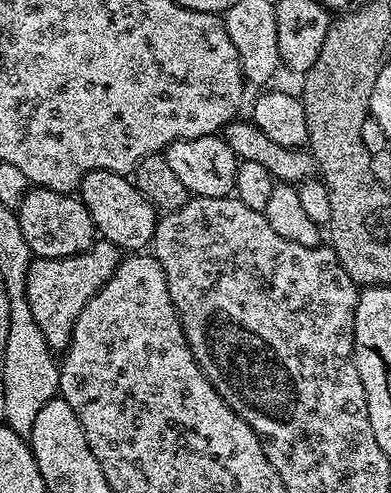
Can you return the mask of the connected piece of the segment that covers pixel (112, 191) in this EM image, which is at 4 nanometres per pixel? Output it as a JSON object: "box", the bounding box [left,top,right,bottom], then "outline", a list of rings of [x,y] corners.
{"box":[77,169,157,251],"outline":[[[98,169],[89,171],[81,179],[77,196],[95,224],[95,232],[102,240],[113,243],[121,251],[143,251],[155,238],[157,210],[141,195],[134,180],[124,174]]]}

